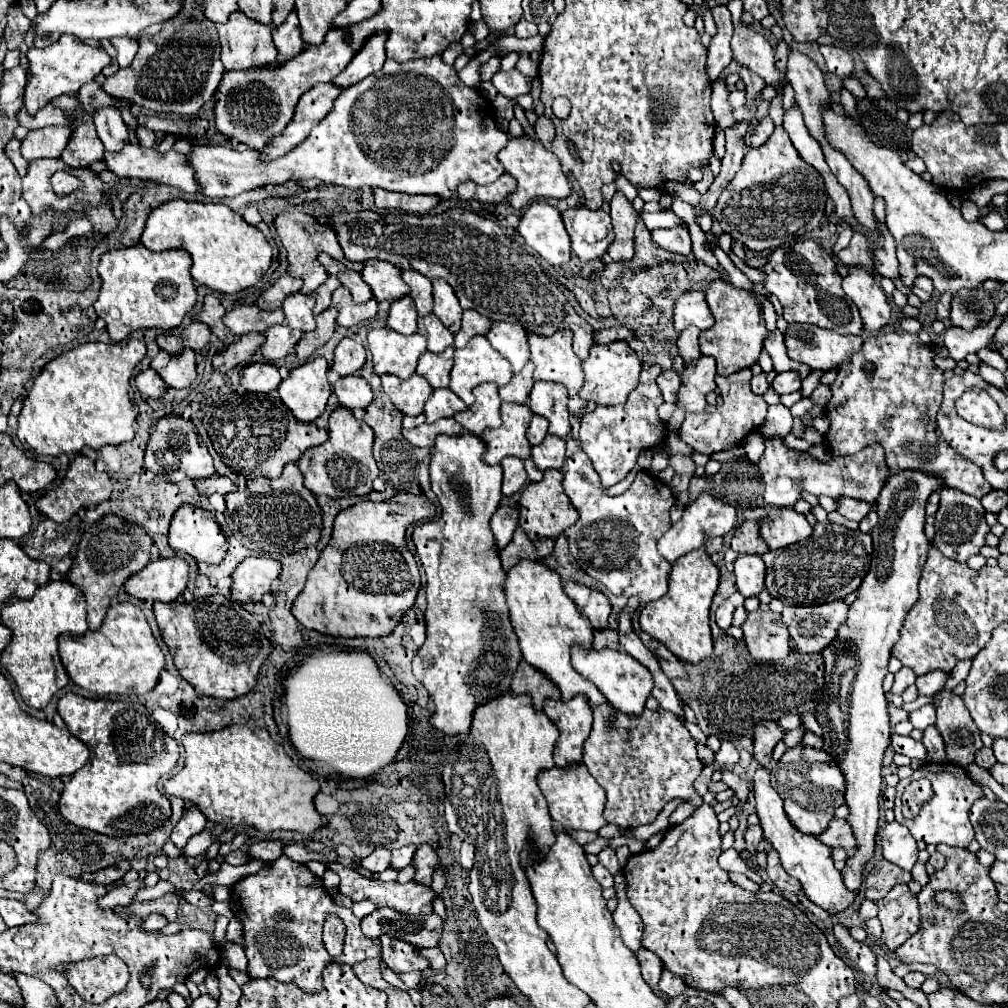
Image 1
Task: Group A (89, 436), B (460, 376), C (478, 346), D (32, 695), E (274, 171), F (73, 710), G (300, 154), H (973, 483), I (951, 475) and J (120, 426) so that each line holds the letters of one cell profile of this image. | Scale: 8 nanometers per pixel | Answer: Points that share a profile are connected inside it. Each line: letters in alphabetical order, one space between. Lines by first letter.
A J
B C
D
E G
F
H I

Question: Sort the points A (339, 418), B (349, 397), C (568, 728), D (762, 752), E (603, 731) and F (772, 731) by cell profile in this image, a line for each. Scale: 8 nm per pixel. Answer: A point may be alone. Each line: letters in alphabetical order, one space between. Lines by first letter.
A
B
C
D F
E

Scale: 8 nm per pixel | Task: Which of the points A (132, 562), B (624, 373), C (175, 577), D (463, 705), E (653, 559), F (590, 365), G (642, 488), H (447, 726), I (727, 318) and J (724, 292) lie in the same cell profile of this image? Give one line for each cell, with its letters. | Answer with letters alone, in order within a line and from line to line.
A
B F
C
D H
E G
I J

